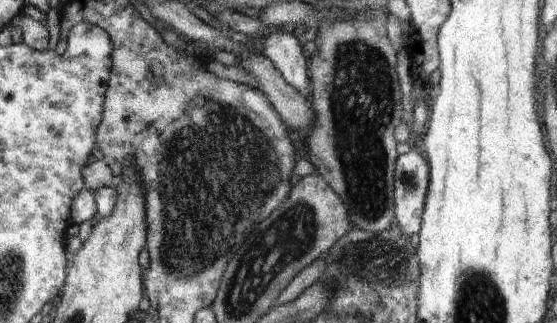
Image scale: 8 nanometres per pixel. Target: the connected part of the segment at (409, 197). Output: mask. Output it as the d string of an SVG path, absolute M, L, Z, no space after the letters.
M410 150L397 157L394 172L394 223L410 237L419 233L428 191L429 165L423 152Z

